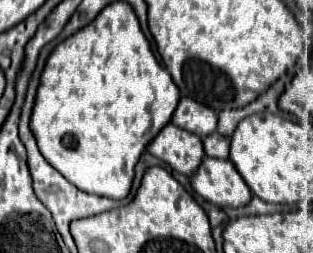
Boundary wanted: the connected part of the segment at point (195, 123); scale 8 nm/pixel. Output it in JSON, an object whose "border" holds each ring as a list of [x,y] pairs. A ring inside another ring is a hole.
{"border":[[[181,96],[175,108],[175,114],[171,116],[171,122],[187,132],[197,134],[199,138],[205,138],[211,132],[215,132],[217,114],[209,106],[203,106],[201,102],[195,102],[193,98]]]}

